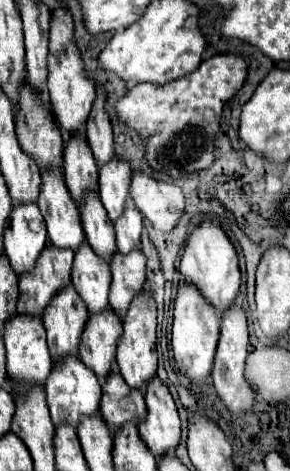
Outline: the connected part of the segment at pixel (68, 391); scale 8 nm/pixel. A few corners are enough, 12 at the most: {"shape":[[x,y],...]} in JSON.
{"shape":[[79,357],[45,381],[55,425],[99,411],[101,383]]}

